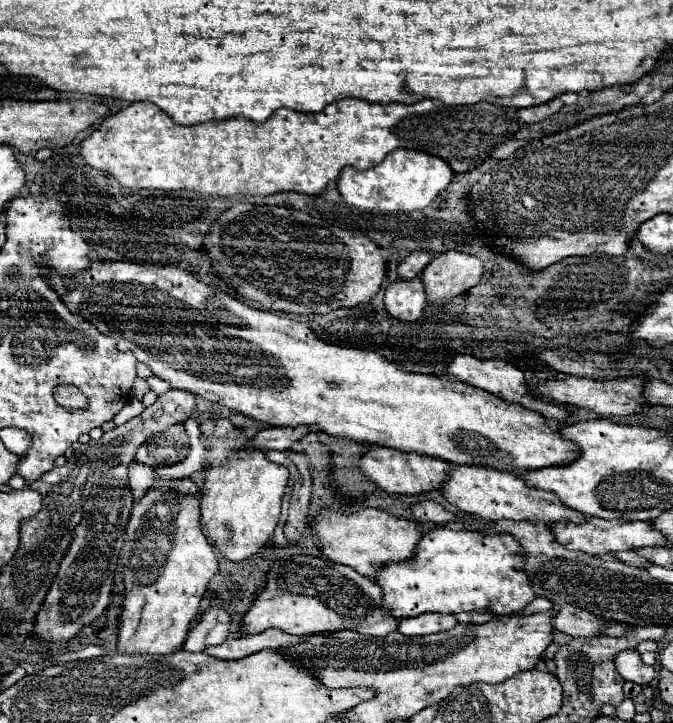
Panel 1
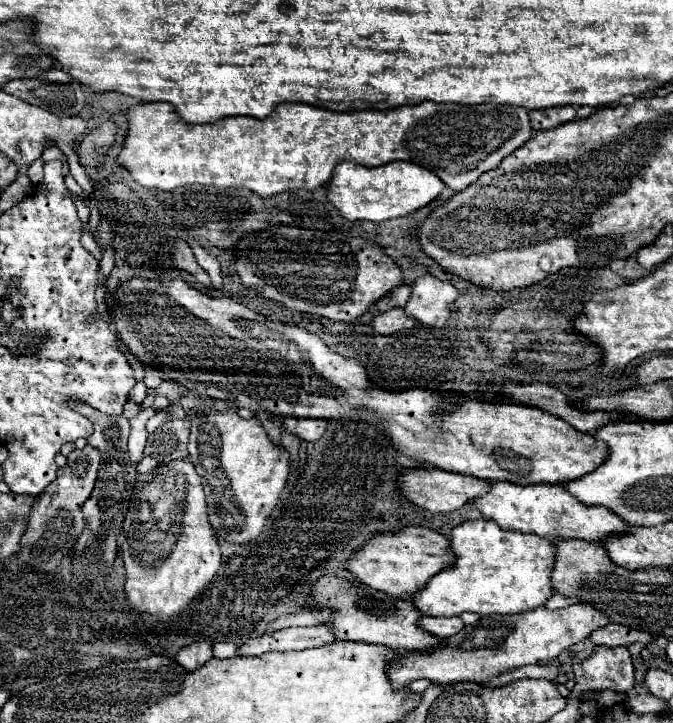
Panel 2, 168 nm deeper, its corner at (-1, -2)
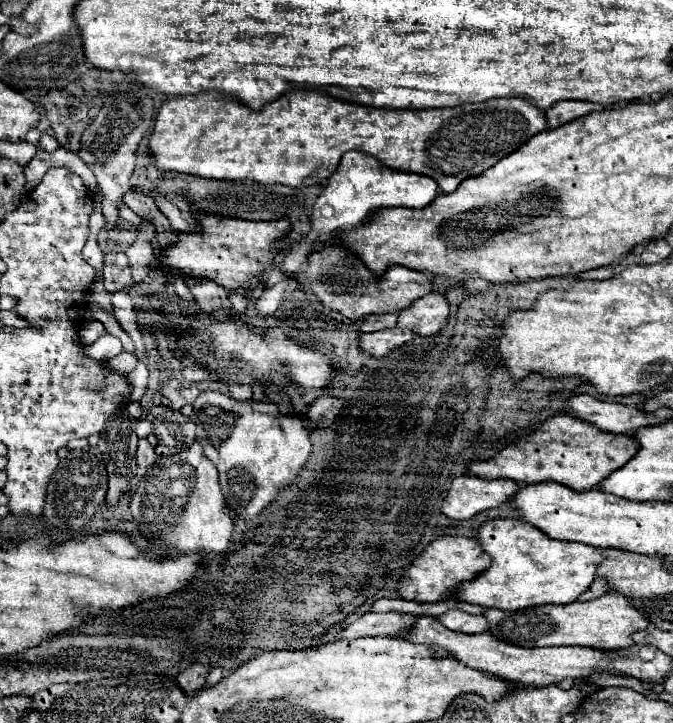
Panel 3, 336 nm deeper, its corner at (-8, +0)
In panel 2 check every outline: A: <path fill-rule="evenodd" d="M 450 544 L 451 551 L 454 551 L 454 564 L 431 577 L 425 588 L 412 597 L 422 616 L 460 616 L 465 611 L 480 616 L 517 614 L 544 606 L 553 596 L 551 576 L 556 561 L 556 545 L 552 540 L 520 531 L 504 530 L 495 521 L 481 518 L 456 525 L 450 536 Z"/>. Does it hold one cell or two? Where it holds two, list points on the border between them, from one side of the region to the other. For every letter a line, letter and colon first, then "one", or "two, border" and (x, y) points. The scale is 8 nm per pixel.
A: one

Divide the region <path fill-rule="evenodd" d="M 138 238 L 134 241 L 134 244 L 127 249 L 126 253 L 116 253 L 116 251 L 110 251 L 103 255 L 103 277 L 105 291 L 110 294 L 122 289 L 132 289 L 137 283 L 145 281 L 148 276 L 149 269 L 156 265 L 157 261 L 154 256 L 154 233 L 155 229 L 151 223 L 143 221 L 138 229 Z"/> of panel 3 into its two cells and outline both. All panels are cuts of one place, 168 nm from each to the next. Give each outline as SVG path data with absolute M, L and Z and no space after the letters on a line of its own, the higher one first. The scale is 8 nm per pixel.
M143 221L138 230L138 238L125 253L129 259L132 279L136 284L145 281L149 269L157 263L152 250L155 233L153 225Z
M110 251L103 255L103 277L105 291L110 294L122 289L132 289L136 283L132 279L128 256Z

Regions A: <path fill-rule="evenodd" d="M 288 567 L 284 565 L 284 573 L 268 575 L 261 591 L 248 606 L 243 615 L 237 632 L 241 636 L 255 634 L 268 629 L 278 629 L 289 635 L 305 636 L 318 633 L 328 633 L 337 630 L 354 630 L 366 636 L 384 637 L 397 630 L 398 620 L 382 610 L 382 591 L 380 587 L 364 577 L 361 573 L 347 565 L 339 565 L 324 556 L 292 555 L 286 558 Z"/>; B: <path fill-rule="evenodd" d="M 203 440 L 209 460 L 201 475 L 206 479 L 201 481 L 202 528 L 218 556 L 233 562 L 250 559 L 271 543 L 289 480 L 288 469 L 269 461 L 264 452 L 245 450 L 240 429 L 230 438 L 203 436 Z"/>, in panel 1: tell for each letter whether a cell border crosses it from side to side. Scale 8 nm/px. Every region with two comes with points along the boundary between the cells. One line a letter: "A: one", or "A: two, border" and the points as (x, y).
A: one
B: one

